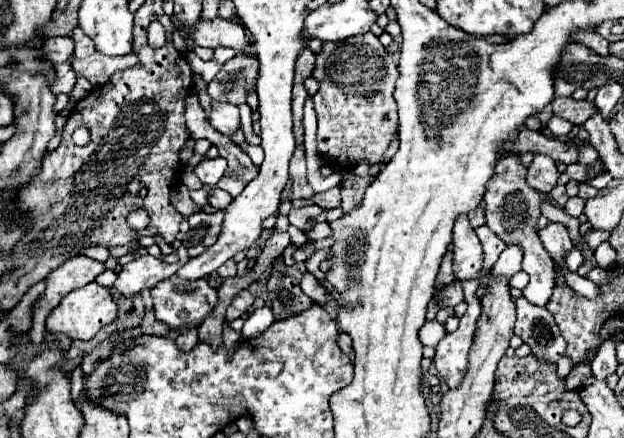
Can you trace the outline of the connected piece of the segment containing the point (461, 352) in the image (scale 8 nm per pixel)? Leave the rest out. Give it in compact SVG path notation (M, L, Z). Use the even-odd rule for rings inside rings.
M465 280L461 282L463 296L467 302L467 312L461 318L461 324L455 332L445 334L445 338L437 344L435 354L435 368L441 382L445 382L449 388L455 388L461 384L465 372L467 372L467 354L473 344L475 334L475 322L481 314L481 300L475 296L479 280Z

